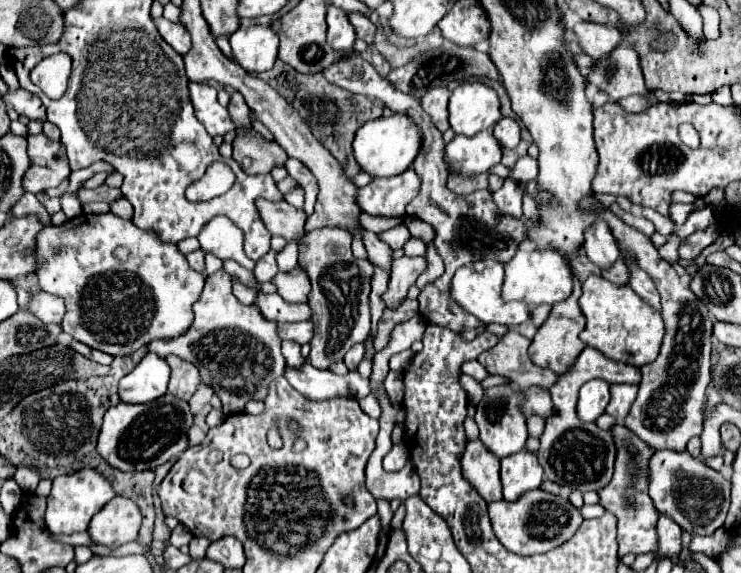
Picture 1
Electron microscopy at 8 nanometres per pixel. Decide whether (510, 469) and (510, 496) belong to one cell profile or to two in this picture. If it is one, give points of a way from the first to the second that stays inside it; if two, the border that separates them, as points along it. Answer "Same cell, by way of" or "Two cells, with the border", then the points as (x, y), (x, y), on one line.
Same cell, by way of (521, 483)

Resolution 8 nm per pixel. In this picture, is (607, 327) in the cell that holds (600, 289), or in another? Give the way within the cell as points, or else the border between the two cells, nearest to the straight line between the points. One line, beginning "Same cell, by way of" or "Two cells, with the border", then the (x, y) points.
Same cell, by way of (603, 308)

